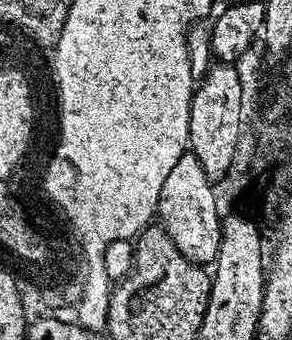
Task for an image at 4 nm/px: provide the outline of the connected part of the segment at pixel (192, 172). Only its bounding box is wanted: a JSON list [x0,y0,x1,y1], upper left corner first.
[157,151,223,265]

